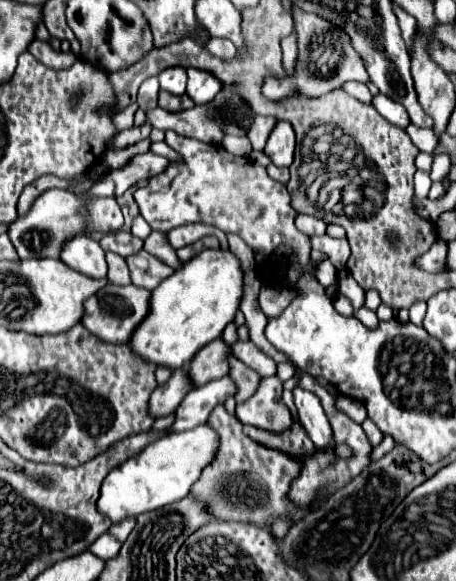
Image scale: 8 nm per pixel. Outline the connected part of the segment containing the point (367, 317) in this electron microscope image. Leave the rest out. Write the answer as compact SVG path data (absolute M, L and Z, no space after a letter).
M365 307L355 309L355 311L353 311L353 317L359 319L363 325L367 325L367 329L375 329L375 327L379 325L379 319L377 319L375 311L369 311L369 309L365 309Z

